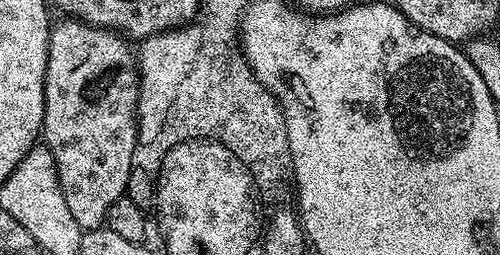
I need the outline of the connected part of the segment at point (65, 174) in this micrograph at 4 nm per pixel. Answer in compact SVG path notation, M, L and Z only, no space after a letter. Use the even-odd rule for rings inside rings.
M63 17L51 28L47 64L45 65L45 113L41 143L53 153L61 193L65 193L65 205L73 213L73 221L84 231L94 231L106 224L109 205L124 198L133 167L133 151L137 147L135 106L136 69L131 67L133 58L128 54L128 40L117 31L106 31L74 17Z

